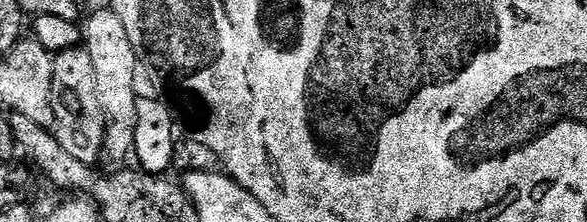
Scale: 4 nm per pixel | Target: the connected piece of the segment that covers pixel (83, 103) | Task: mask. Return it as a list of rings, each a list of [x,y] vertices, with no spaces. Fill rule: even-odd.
[[[85,50],[59,51],[53,55],[51,113],[51,130],[63,150],[79,161],[96,164],[105,150],[107,124],[103,109],[99,109],[99,93],[95,93],[95,69],[91,69],[91,57]]]

